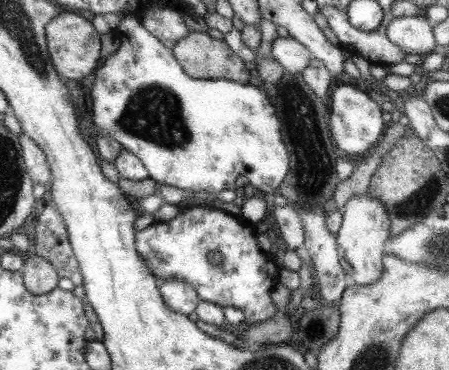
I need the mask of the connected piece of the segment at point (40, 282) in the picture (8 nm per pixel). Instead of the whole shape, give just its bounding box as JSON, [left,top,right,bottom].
[22,253,61,296]

